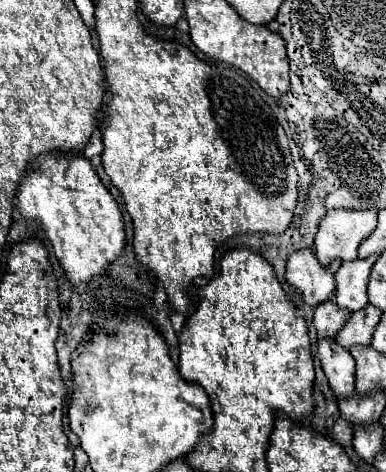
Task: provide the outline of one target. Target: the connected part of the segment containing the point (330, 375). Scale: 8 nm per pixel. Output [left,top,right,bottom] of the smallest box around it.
[319,340,355,400]

